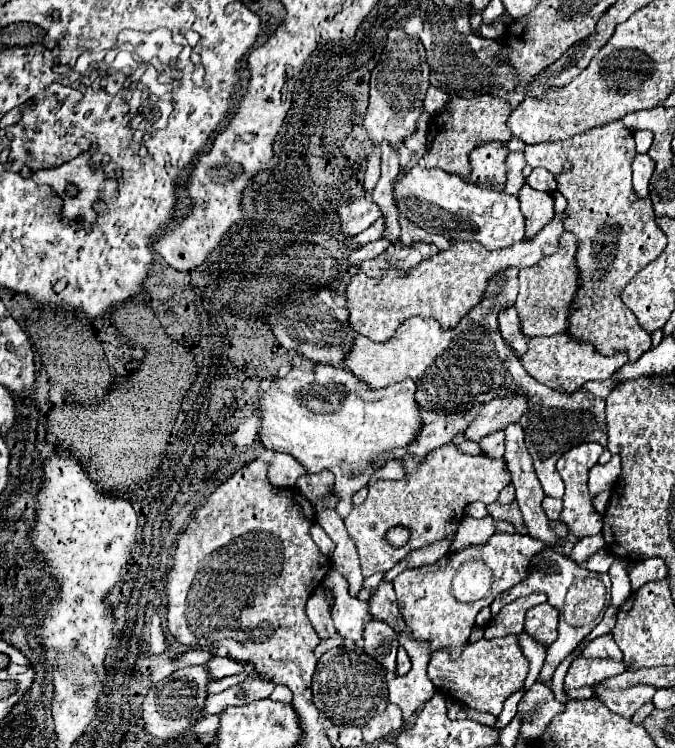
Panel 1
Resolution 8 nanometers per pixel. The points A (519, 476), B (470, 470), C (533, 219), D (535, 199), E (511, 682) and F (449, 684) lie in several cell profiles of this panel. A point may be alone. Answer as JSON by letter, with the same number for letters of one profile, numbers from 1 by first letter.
{"A":1,"B":2,"C":3,"D":3,"E":4,"F":4}

